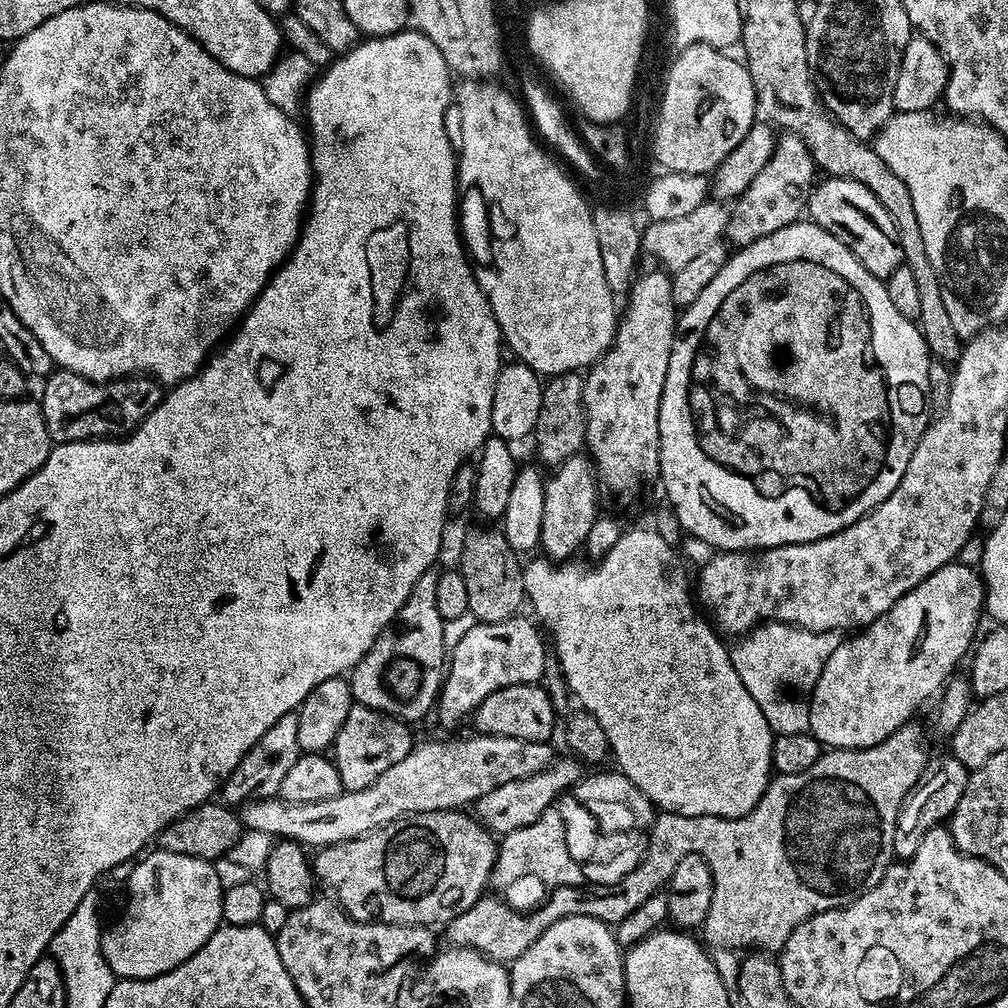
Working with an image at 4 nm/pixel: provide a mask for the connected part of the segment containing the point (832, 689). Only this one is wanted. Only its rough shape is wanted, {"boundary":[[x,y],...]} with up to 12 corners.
{"boundary":[[934,570],[841,639],[812,691],[821,745],[894,734],[969,655],[985,583]]}

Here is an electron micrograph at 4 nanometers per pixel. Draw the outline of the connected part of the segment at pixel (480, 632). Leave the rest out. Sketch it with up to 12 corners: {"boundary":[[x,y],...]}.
{"boundary":[[531,619],[473,623],[438,697],[458,727],[505,684],[535,684],[545,637]]}

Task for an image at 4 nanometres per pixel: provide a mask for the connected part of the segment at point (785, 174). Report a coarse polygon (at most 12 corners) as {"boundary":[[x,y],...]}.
{"boundary":[[775,137],[731,205],[729,245],[797,223],[818,169],[802,138]]}

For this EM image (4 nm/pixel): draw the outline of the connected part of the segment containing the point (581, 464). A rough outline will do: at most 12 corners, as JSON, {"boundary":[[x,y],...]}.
{"boundary":[[587,455],[544,481],[539,547],[553,562],[580,552],[597,520]]}

